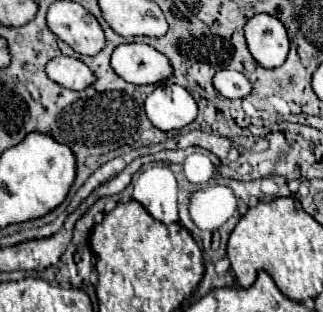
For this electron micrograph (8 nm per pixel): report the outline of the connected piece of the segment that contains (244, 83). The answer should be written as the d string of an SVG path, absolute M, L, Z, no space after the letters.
M229 69L217 71L213 75L213 87L217 89L219 95L227 99L241 99L251 93L251 83L247 81L247 77L239 71L229 71Z

